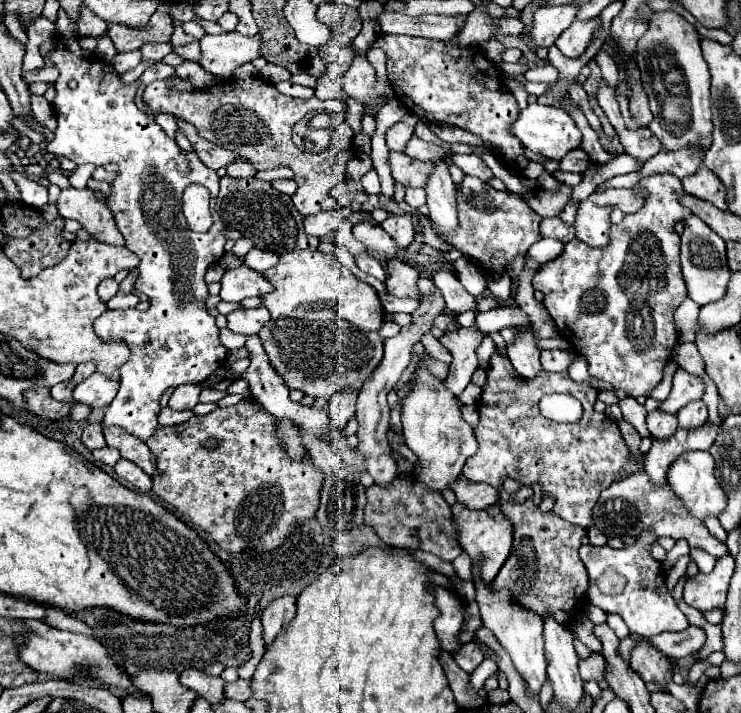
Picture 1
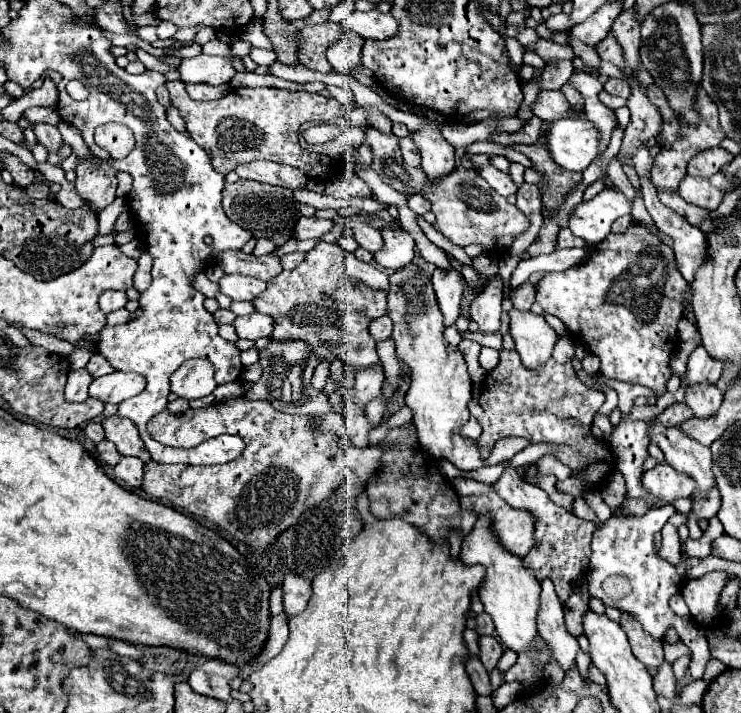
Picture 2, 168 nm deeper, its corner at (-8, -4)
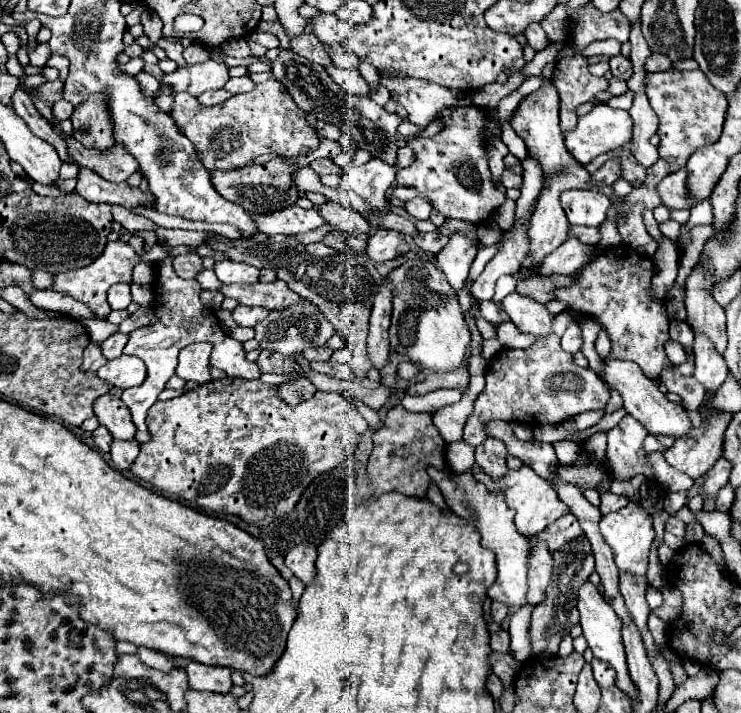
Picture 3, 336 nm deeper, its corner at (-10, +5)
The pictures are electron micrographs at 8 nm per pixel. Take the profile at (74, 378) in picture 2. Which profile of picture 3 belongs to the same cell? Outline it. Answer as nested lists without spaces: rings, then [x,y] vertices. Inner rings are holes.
[[[89,341],[85,347],[85,357],[83,357],[83,371],[97,371],[107,359],[101,353],[101,343]]]

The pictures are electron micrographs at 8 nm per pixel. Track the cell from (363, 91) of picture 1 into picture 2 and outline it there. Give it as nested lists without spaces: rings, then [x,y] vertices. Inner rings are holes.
[[[347,32],[341,36],[341,40],[337,40],[329,50],[327,50],[327,60],[329,64],[337,70],[337,72],[353,72],[363,68],[361,66],[361,46],[363,46],[363,38]]]

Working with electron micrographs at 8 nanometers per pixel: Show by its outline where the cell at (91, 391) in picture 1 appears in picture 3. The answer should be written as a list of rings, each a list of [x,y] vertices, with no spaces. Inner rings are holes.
[[[121,355],[117,359],[111,359],[107,361],[99,371],[97,375],[101,379],[105,379],[107,383],[111,383],[113,387],[119,387],[119,389],[129,389],[129,387],[135,387],[135,385],[141,385],[143,383],[143,377],[147,375],[145,371],[145,365],[139,357],[133,357],[133,355]]]

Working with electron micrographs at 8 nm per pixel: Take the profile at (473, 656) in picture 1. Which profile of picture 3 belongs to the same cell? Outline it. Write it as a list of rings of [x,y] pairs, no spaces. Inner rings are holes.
[[[499,629],[495,633],[491,633],[491,649],[493,651],[501,651],[501,653],[507,653],[509,651],[509,631],[505,629]]]

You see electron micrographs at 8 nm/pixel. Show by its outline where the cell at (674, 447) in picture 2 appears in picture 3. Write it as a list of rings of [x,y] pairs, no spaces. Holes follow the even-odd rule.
[[[605,357],[603,359],[603,369],[601,369],[601,379],[605,383],[609,383],[623,399],[623,409],[633,415],[637,421],[641,421],[647,431],[651,435],[673,435],[675,439],[683,437],[689,433],[689,429],[693,427],[689,417],[687,417],[687,411],[677,405],[677,403],[671,403],[661,391],[659,391],[659,385],[657,381],[649,379],[643,375],[643,371],[639,369],[639,365],[635,365],[633,361],[625,361],[625,359],[613,359],[613,357]]]

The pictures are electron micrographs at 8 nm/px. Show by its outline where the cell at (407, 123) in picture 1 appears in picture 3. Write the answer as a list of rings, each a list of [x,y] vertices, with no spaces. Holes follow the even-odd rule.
[[[331,65],[331,67],[327,67],[327,73],[329,73],[349,95],[359,95],[359,97],[369,95],[369,85],[367,85],[367,81],[361,77],[361,73],[359,73],[355,67],[351,67],[351,69],[341,69],[341,67],[337,67],[337,65]]]

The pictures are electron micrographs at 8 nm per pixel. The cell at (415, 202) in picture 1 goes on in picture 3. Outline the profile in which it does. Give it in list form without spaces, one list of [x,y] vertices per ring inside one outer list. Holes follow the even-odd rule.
[[[413,199],[409,203],[405,203],[405,211],[415,217],[415,219],[429,219],[431,215],[431,205],[425,201],[425,199]]]

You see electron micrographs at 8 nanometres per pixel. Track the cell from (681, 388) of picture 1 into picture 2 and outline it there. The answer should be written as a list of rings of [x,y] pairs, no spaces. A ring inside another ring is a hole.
[[[697,346],[691,352],[689,362],[687,362],[687,388],[701,384],[701,382],[717,384],[721,370],[723,370],[723,364],[713,360],[703,346]]]

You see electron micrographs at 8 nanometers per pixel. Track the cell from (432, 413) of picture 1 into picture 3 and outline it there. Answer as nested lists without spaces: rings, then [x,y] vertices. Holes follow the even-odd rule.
[[[427,259],[403,263],[391,273],[391,279],[395,285],[393,319],[389,327],[391,347],[421,367],[435,371],[455,371],[463,363],[467,345],[471,341],[471,331],[457,301],[457,291],[447,285],[443,271]]]

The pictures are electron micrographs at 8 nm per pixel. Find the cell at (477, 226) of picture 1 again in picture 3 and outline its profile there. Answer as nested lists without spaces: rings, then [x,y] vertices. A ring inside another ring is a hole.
[[[477,105],[443,109],[439,111],[437,121],[441,121],[443,129],[435,137],[407,139],[407,145],[411,145],[415,153],[415,161],[407,169],[397,171],[397,183],[421,191],[445,217],[469,223],[481,223],[493,217],[503,205],[505,193],[491,183],[485,139],[491,121],[487,109]]]

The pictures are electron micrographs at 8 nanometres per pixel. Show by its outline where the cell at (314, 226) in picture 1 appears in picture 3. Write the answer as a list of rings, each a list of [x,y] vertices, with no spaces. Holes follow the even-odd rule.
[[[291,205],[275,213],[257,213],[253,215],[253,219],[257,223],[257,229],[265,235],[275,235],[275,233],[299,235],[299,233],[313,231],[325,223],[315,209],[307,211],[297,205]]]

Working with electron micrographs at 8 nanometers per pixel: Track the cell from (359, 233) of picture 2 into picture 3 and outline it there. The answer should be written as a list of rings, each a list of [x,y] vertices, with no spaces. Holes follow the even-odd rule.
[[[327,201],[327,203],[319,205],[317,211],[329,225],[333,225],[333,227],[345,231],[345,233],[357,233],[357,231],[371,233],[371,227],[361,213],[357,213],[349,207],[343,207],[335,201]]]

